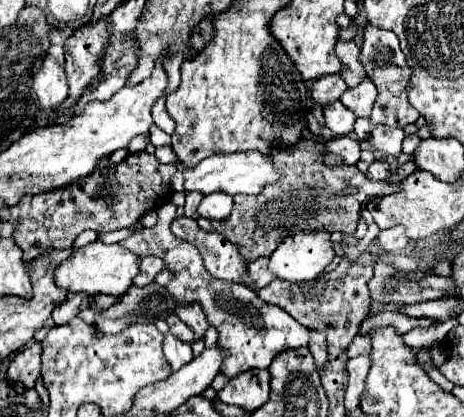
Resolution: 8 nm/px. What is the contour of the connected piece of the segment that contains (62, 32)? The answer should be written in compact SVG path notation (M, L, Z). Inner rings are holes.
M54 28L50 32L50 48L42 68L32 78L32 90L44 110L52 110L68 98L68 82L64 72L64 44L74 34L72 28Z

